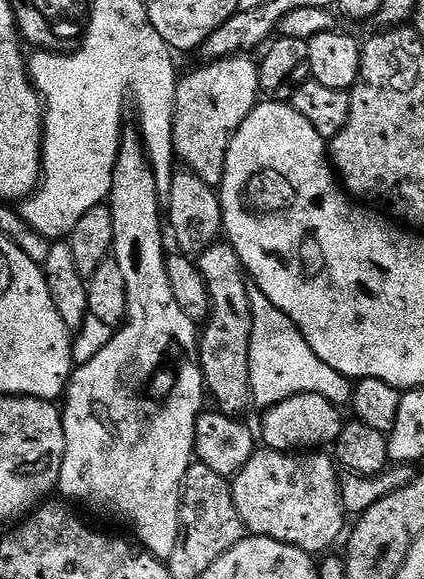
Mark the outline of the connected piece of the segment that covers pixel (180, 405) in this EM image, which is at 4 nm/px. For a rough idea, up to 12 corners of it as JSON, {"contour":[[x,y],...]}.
{"contour":[[150,156],[108,206],[127,320],[71,374],[56,491],[151,555],[178,540],[204,410]]}

